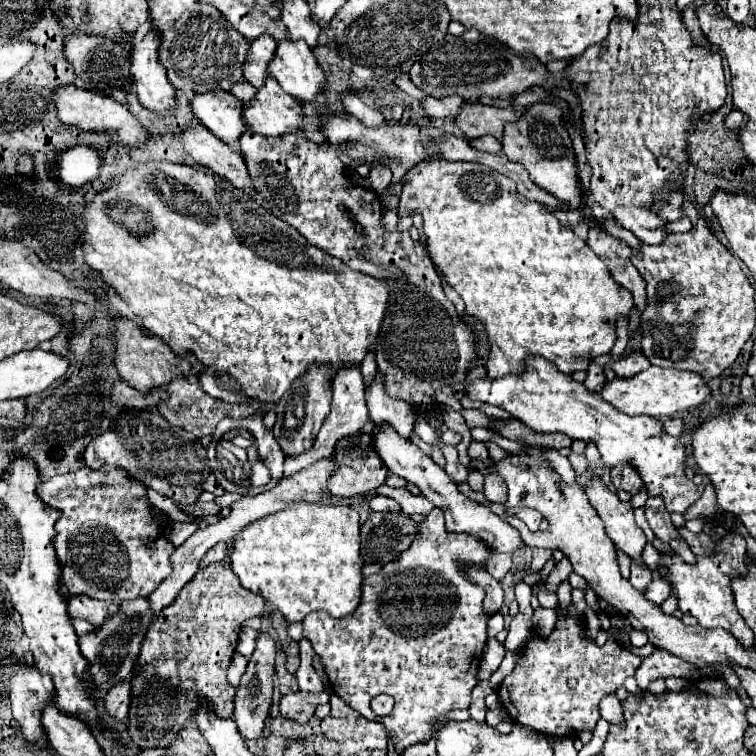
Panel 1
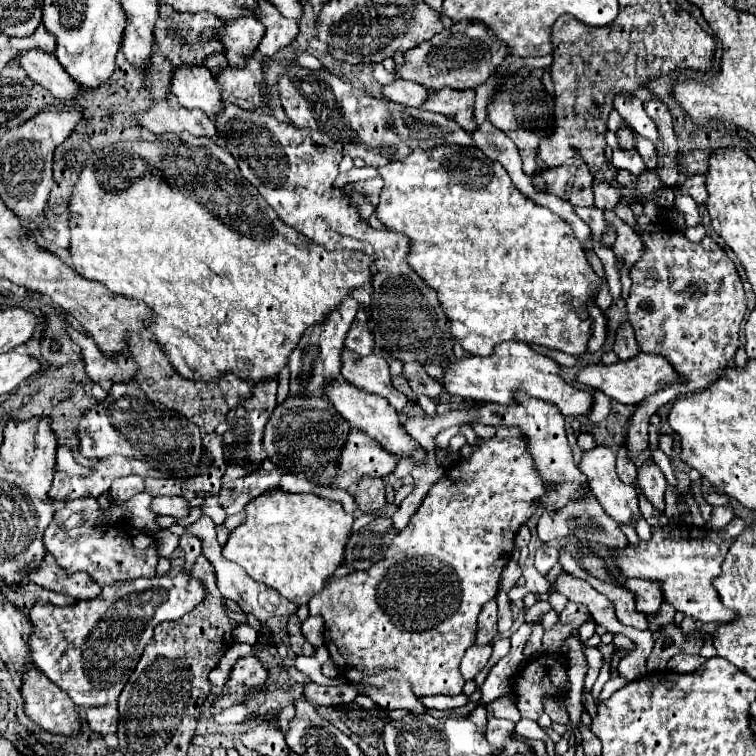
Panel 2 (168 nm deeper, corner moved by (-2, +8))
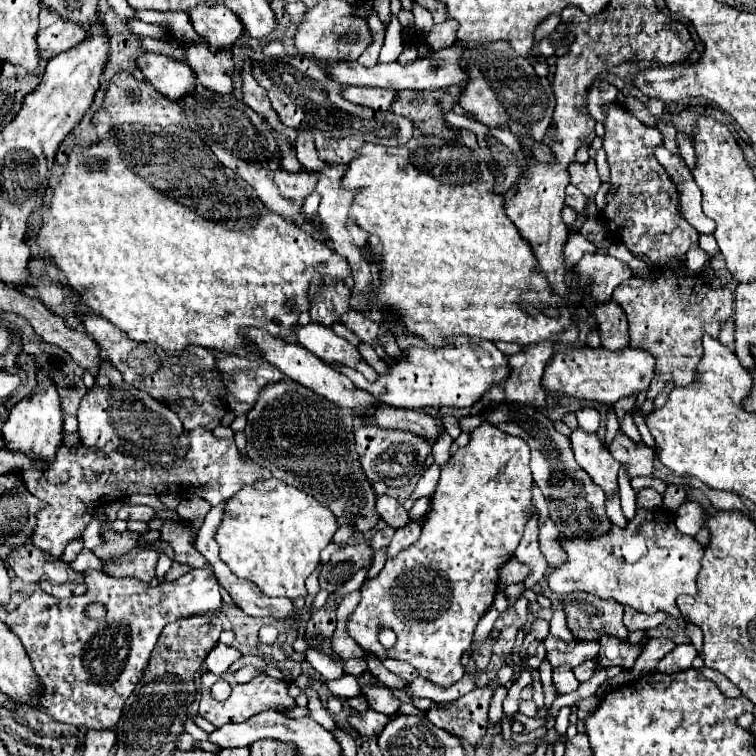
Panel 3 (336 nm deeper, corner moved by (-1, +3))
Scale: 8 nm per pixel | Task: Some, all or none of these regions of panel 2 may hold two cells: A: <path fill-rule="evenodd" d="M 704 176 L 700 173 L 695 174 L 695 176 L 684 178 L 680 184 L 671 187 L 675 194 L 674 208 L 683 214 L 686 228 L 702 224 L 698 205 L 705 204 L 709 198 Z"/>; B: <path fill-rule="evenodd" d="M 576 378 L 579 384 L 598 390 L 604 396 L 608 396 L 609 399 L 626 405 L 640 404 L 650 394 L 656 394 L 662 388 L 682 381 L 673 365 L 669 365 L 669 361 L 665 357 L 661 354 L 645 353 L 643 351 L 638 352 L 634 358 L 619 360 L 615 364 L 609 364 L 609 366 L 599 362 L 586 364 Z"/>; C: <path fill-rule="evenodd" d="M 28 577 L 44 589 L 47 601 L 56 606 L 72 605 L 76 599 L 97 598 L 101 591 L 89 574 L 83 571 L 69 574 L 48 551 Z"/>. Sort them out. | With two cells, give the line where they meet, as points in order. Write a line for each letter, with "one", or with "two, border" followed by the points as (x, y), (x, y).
A: two, border (680, 184), (678, 190), (686, 192), (697, 205)
B: one
C: two, border (45, 592), (54, 590), (68, 593), (75, 599)

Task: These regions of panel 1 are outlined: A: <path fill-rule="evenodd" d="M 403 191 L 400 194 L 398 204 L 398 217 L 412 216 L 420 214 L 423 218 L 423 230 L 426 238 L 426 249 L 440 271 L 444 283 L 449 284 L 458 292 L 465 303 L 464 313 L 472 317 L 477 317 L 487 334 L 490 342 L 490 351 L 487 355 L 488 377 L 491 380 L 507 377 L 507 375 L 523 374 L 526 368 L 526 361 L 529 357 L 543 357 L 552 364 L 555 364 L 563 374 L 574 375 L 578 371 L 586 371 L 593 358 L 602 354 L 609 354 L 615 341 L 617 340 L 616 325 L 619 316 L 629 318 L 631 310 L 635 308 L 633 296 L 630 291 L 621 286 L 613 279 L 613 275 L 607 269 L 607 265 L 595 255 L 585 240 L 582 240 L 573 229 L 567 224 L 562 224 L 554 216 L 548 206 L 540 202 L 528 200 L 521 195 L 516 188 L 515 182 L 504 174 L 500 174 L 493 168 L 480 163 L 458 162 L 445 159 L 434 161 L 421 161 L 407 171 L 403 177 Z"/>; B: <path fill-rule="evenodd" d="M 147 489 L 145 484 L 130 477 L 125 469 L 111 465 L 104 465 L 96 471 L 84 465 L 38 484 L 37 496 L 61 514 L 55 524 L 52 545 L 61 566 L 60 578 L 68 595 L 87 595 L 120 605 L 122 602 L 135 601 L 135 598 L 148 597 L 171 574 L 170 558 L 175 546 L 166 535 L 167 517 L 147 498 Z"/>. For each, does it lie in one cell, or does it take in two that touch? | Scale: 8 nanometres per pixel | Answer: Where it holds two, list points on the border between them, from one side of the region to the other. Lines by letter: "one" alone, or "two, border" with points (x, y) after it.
A: one
B: one

